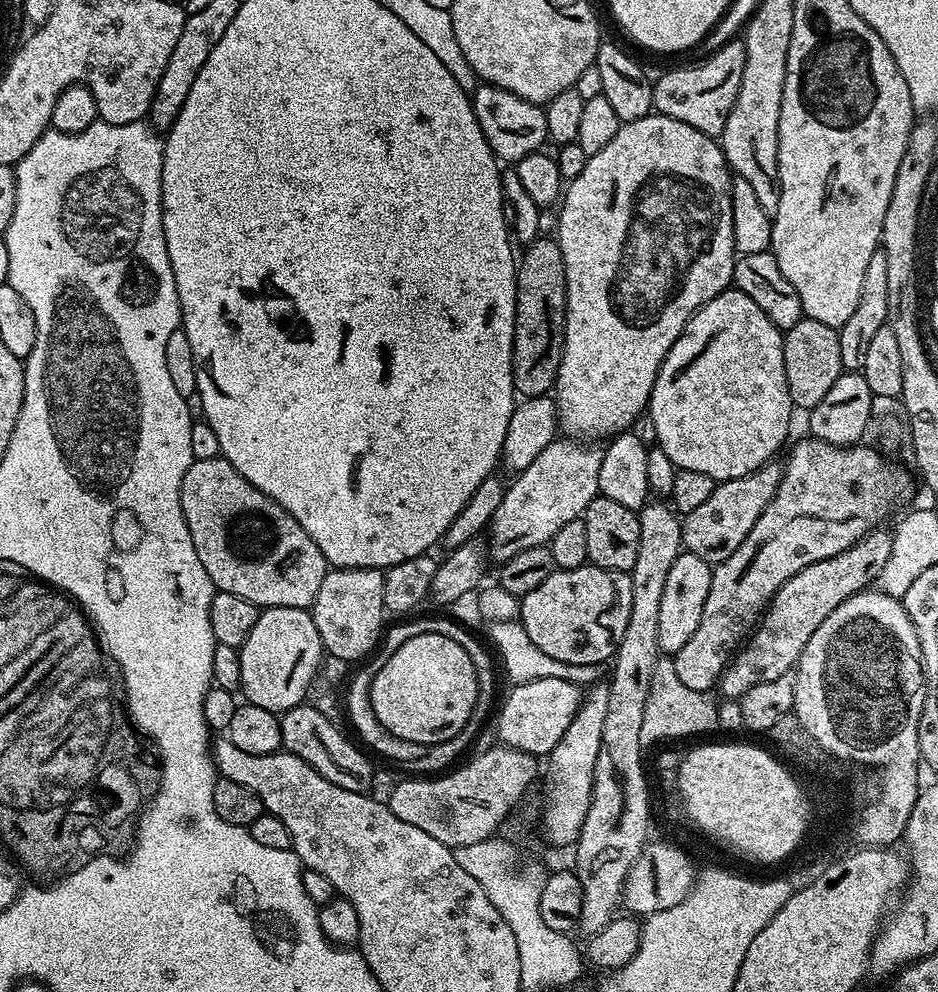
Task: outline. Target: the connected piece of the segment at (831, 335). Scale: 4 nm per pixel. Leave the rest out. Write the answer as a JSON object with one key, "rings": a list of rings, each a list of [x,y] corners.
{"rings":[[[807,318],[799,320],[795,326],[784,332],[784,365],[786,366],[786,386],[790,390],[793,409],[810,410],[814,406],[818,406],[818,402],[822,402],[822,398],[826,398],[830,386],[834,386],[834,382],[838,382],[841,372],[845,371],[839,331],[822,322],[814,322]]]}

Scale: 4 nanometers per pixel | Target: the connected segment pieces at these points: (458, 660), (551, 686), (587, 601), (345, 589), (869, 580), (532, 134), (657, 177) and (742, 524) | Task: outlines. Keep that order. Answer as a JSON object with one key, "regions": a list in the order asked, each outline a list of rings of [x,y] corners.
{"regions":[[[[418,634],[418,638],[405,642],[399,652],[388,652],[383,661],[382,670],[378,670],[369,683],[368,693],[378,722],[382,722],[382,726],[386,726],[391,734],[430,745],[444,742],[462,730],[474,708],[478,682],[474,662],[470,662],[470,654],[466,654],[458,642],[442,638],[442,634]]],[[[538,678],[534,682],[517,684],[513,692],[499,705],[500,717],[496,720],[499,743],[505,748],[517,748],[537,758],[547,757],[558,746],[566,726],[575,718],[582,703],[582,688],[562,678]]],[[[584,563],[578,569],[559,569],[537,586],[530,594],[519,597],[520,625],[530,634],[530,642],[542,650],[542,654],[550,654],[550,658],[558,658],[558,662],[574,662],[575,664],[603,665],[604,660],[611,661],[616,648],[622,642],[622,634],[626,634],[626,622],[630,622],[630,602],[632,601],[632,578],[627,572],[615,572],[598,568],[594,564]]],[[[332,568],[322,578],[318,598],[314,598],[310,611],[327,655],[336,655],[347,662],[371,657],[386,628],[384,572],[379,568]]],[[[883,527],[872,529],[854,546],[850,546],[850,550],[834,558],[814,562],[806,566],[806,570],[798,570],[794,578],[787,580],[769,600],[764,615],[760,617],[750,639],[737,651],[734,659],[725,668],[723,676],[718,681],[718,692],[721,692],[726,699],[736,702],[754,686],[762,682],[774,682],[774,678],[782,678],[782,674],[793,671],[800,660],[802,650],[806,650],[806,642],[810,642],[810,638],[814,635],[814,630],[818,630],[818,626],[822,626],[822,622],[826,622],[826,618],[830,618],[830,614],[834,614],[834,610],[842,606],[846,598],[871,589],[879,581],[882,570],[890,559],[890,546],[892,545],[892,532],[884,531]]],[[[481,83],[471,93],[472,109],[478,118],[478,126],[482,126],[482,134],[496,155],[497,161],[515,162],[526,158],[526,154],[541,151],[548,140],[548,127],[544,108],[534,102],[526,102],[526,98],[518,98],[518,94],[510,94],[510,90],[502,90],[493,84]]],[[[649,114],[637,120],[621,123],[618,134],[610,138],[609,144],[602,146],[598,154],[588,157],[582,174],[578,174],[578,178],[567,181],[562,199],[558,204],[560,212],[558,211],[554,229],[554,239],[560,245],[562,262],[566,266],[564,349],[554,389],[558,428],[565,437],[579,438],[584,442],[596,442],[599,441],[599,436],[611,438],[631,429],[632,423],[640,415],[642,417],[645,415],[648,399],[652,396],[654,382],[658,378],[658,370],[666,354],[670,354],[670,346],[674,346],[674,342],[688,325],[688,319],[706,302],[728,291],[738,259],[734,246],[733,179],[724,151],[713,137],[702,134],[702,130],[694,130],[694,126],[686,126],[686,122],[678,122],[669,116]]],[[[769,462],[745,477],[717,483],[714,494],[710,494],[710,498],[706,498],[702,506],[690,510],[683,517],[680,529],[684,548],[698,554],[698,558],[713,566],[730,558],[730,554],[734,554],[734,550],[738,550],[738,546],[746,542],[746,534],[754,530],[754,522],[762,518],[762,510],[766,510],[766,506],[774,498],[783,473],[783,467],[779,463]]]]}

